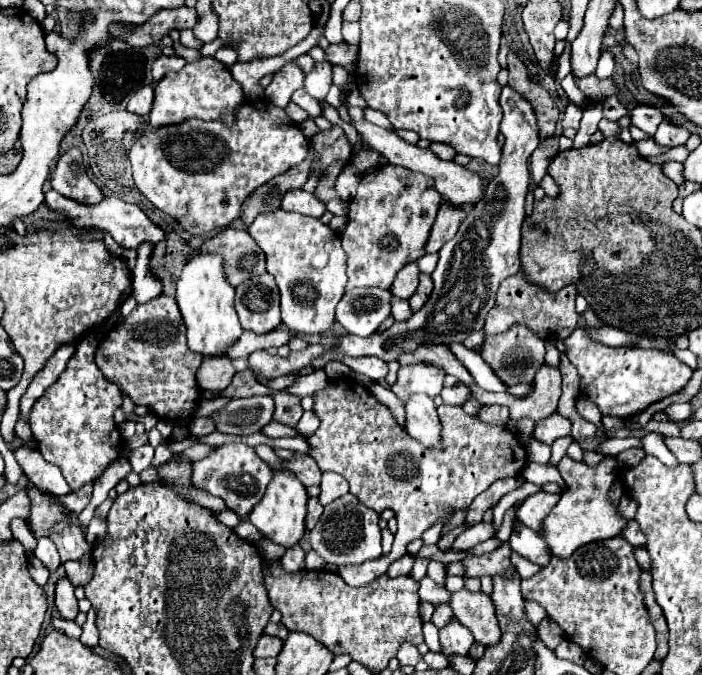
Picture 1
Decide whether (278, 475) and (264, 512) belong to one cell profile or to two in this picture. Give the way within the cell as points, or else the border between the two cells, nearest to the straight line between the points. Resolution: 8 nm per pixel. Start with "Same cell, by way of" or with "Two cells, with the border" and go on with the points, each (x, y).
Same cell, by way of (270, 506)

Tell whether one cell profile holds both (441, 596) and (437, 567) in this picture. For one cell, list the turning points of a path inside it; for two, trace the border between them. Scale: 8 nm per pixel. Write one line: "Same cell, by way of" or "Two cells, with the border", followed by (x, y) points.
Two cells, with the border (427, 575), (429, 576), (429, 578), (432, 578), (439, 586), (444, 587)

